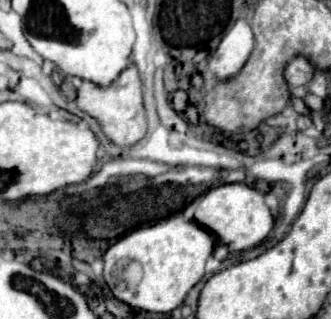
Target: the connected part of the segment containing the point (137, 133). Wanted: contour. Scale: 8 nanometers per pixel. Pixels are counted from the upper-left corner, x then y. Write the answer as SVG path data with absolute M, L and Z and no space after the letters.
M128 66L114 80L114 84L108 86L106 90L92 82L82 82L82 86L78 90L76 106L82 112L86 112L88 116L92 116L94 120L98 120L106 138L116 146L122 146L122 148L134 146L146 134L146 114L144 114L144 106L142 106L142 82L140 82L138 70L134 66Z

